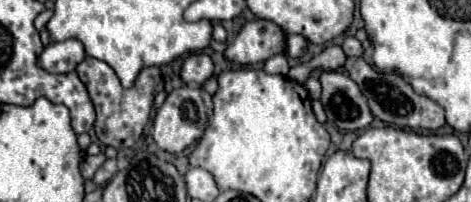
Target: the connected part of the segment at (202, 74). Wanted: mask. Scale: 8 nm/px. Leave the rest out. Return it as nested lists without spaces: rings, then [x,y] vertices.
[[[193,52],[183,60],[181,64],[183,82],[203,84],[209,76],[213,76],[213,62],[205,52]]]

